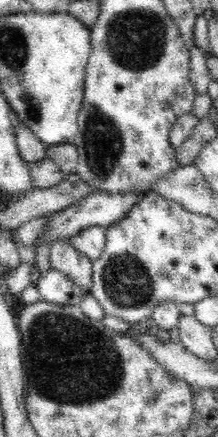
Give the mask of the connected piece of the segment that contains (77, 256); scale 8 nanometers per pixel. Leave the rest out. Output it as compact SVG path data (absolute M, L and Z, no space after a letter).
M59 239L50 246L49 268L64 272L69 279L78 284L85 294L91 290L92 262L81 255L70 241Z

